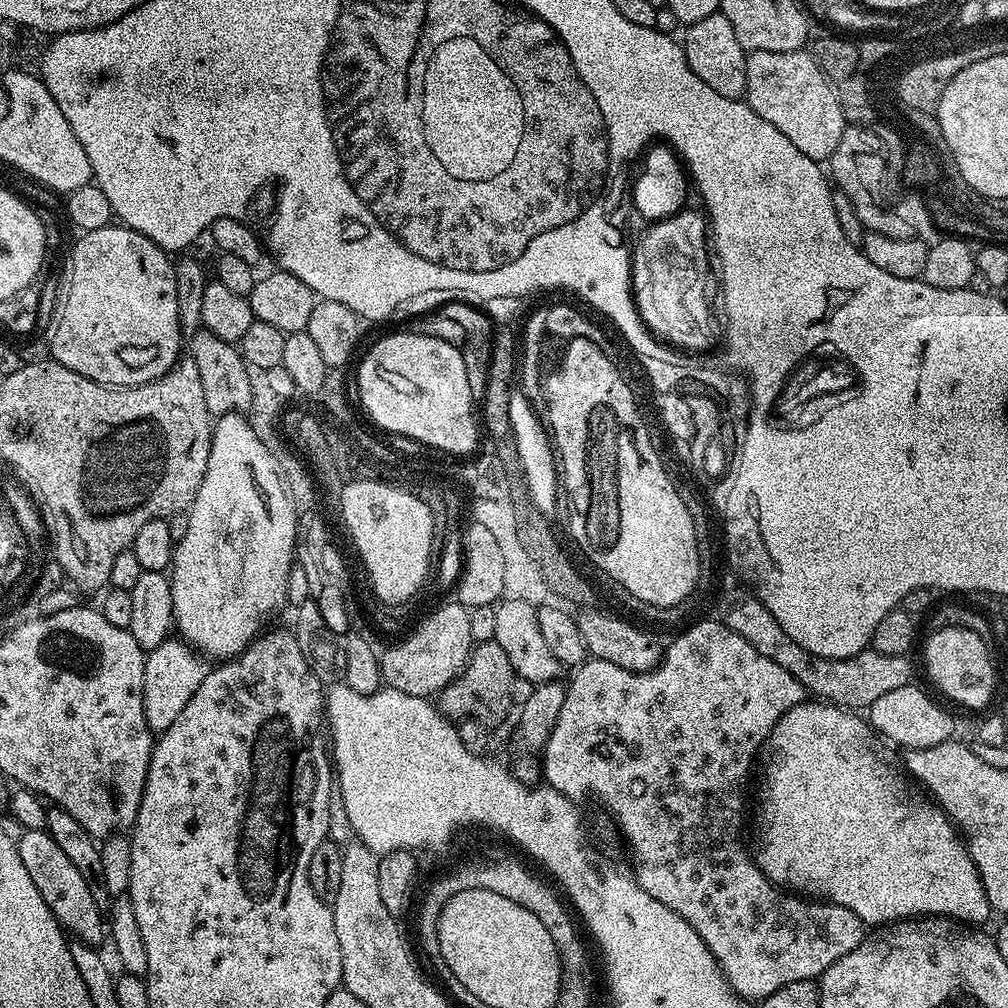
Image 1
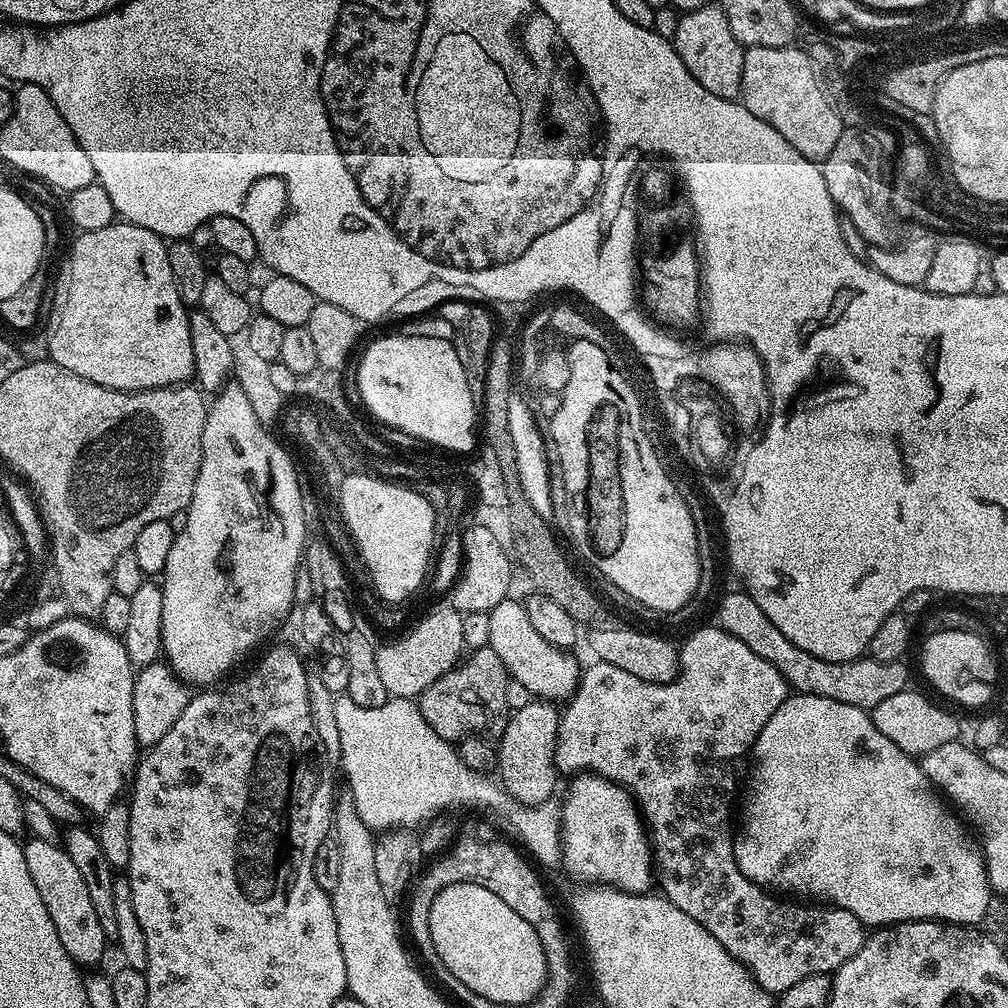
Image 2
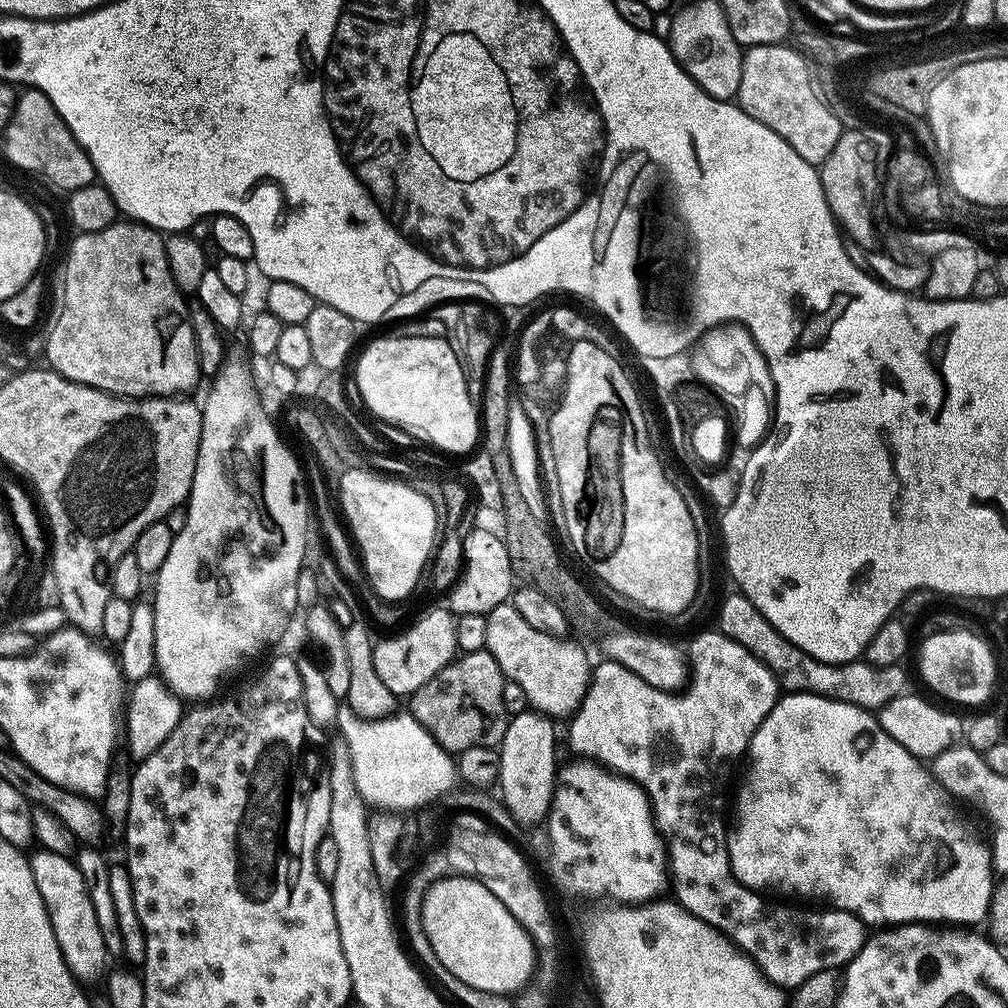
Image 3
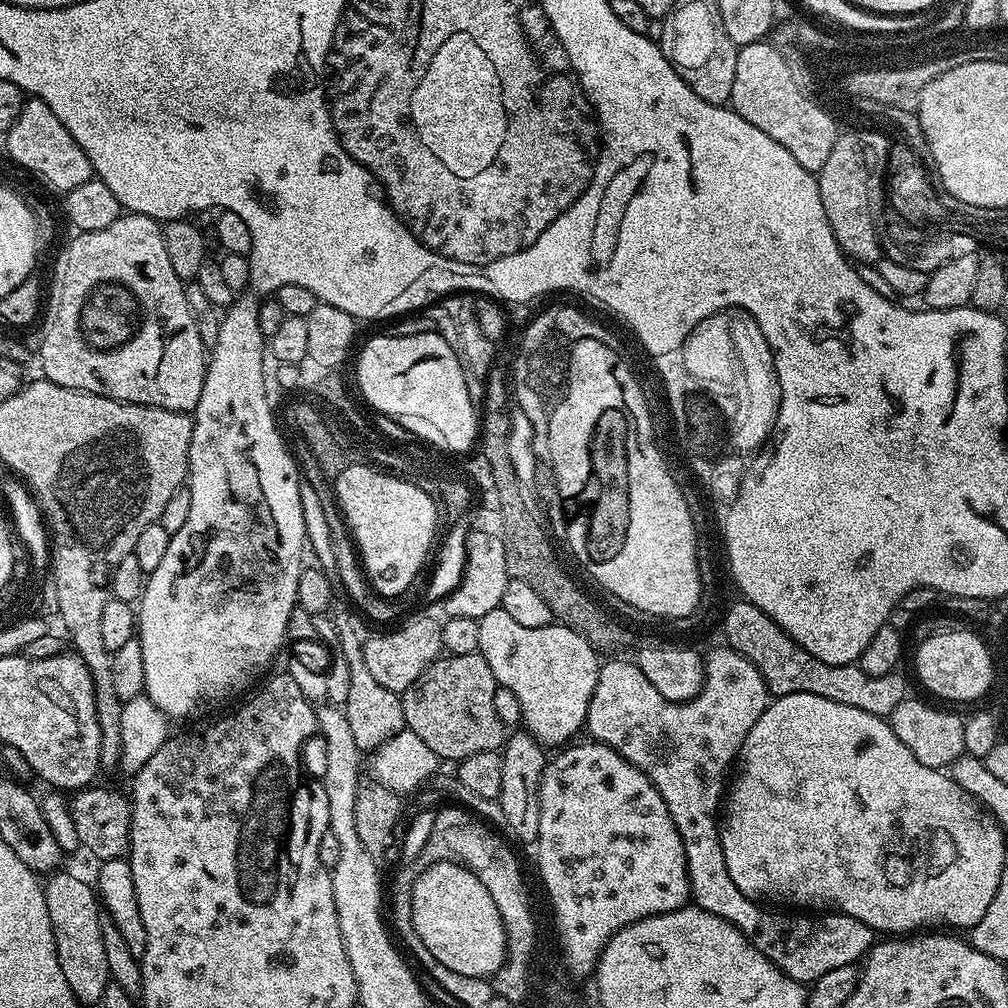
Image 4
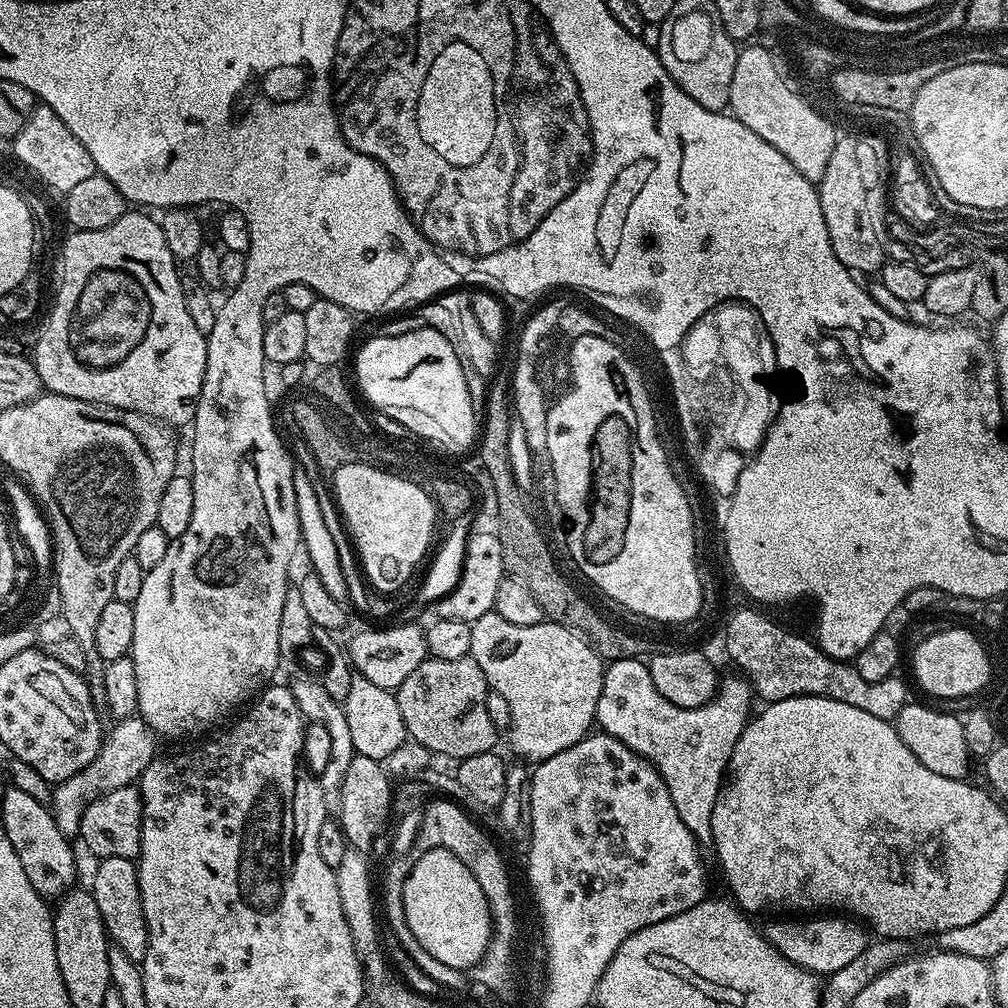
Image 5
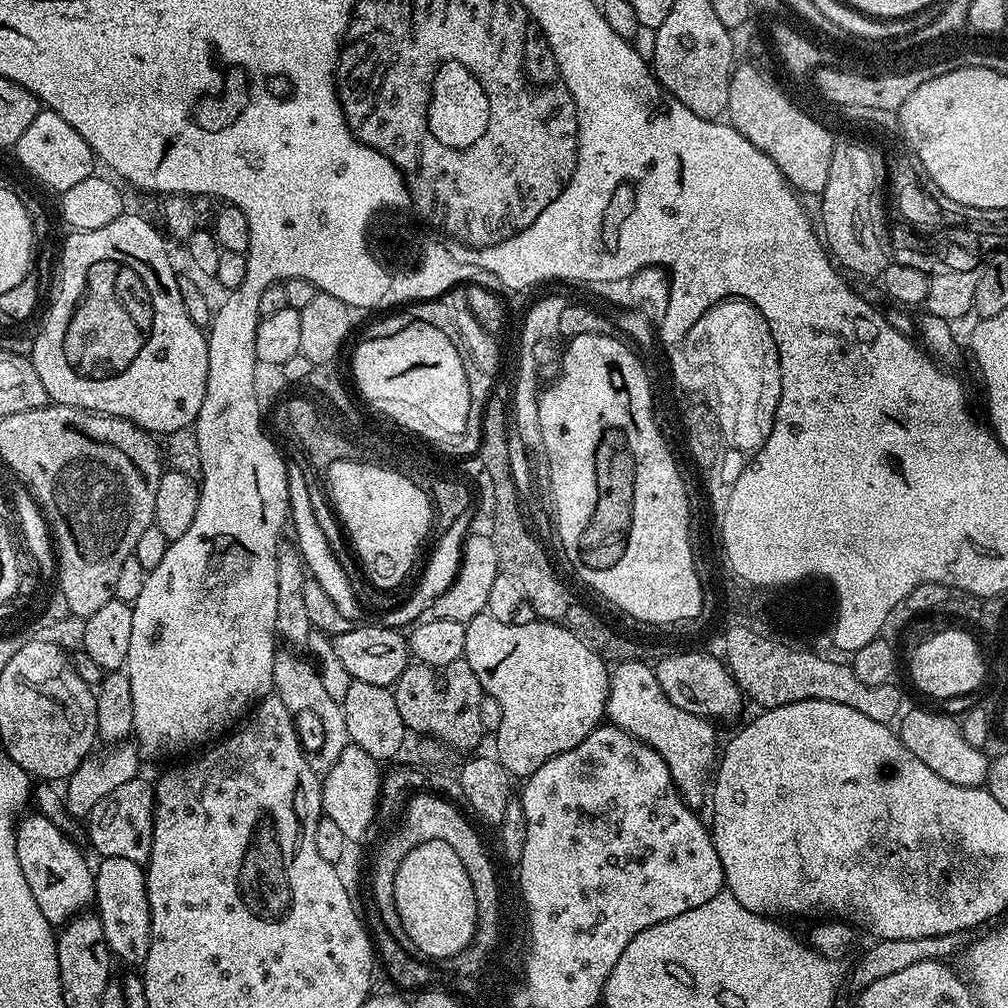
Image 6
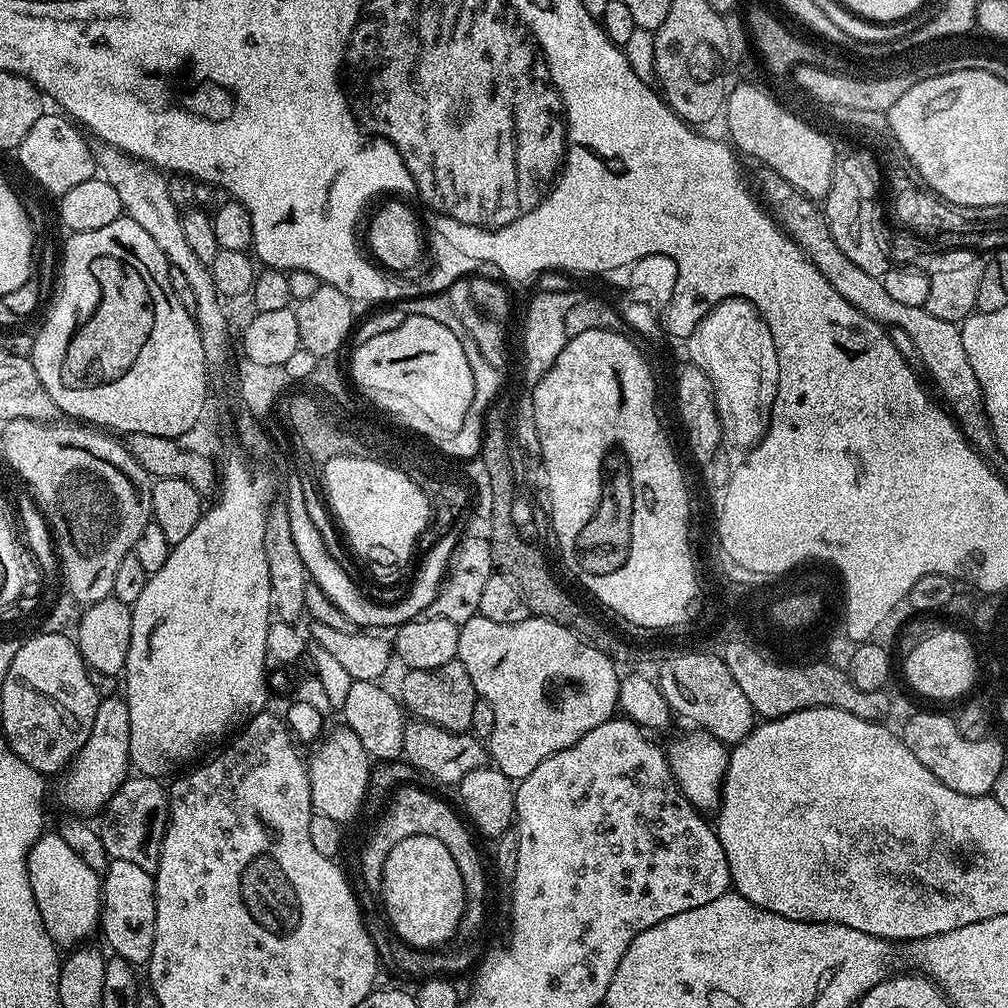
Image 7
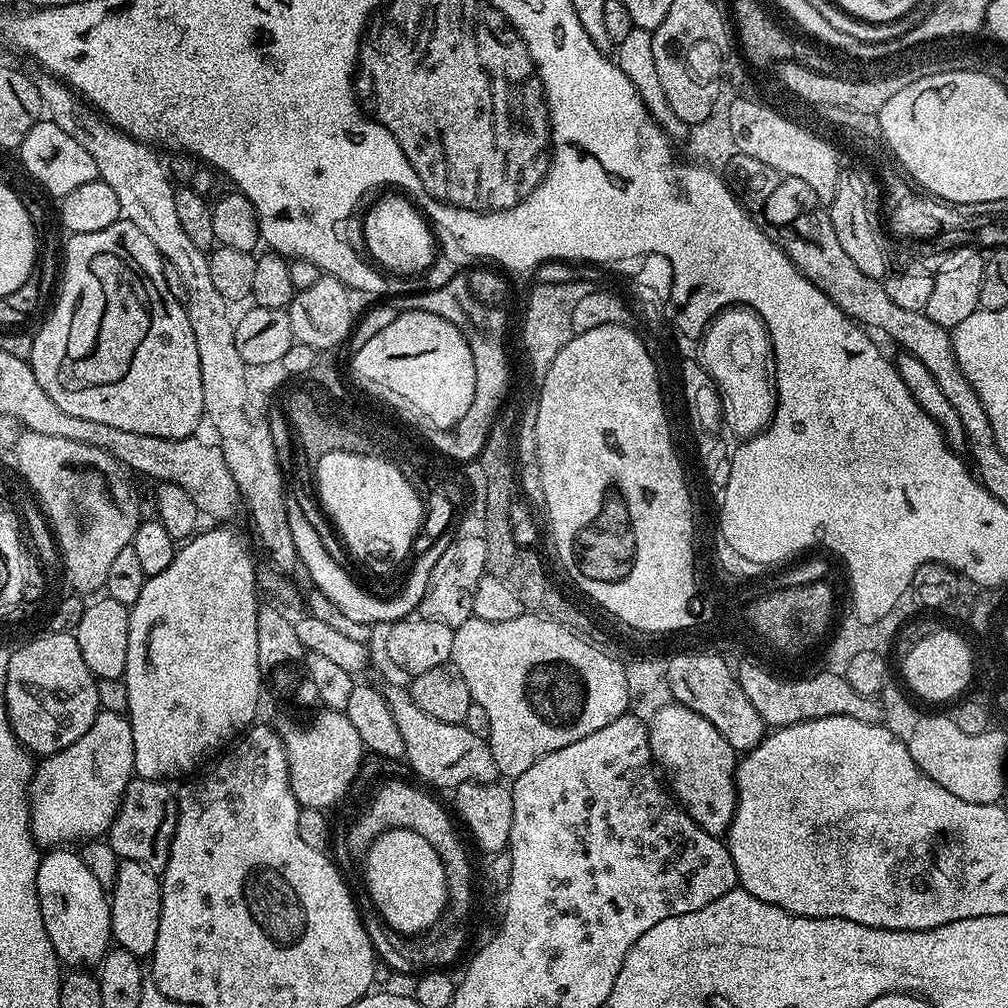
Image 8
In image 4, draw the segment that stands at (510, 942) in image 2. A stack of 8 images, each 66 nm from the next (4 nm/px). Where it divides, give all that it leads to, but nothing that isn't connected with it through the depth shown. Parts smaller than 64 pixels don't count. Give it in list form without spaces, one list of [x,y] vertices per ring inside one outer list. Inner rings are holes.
[[[432,864],[428,871],[419,873],[412,883],[412,917],[414,930],[418,930],[426,950],[430,950],[430,954],[434,954],[442,966],[452,968],[454,974],[462,974],[465,978],[492,978],[503,966],[508,954],[508,936],[500,921],[498,906],[492,904],[490,890],[486,890],[483,882],[476,879],[474,873],[469,872],[463,864]]]

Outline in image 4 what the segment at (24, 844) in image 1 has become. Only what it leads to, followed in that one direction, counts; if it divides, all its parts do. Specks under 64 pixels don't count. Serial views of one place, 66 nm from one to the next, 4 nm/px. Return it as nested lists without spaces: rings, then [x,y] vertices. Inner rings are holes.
[[[57,870],[43,881],[46,910],[50,914],[58,950],[58,966],[62,966],[62,974],[66,974],[66,982],[70,982],[70,990],[81,1006],[99,1005],[110,982],[106,950],[102,946],[102,905],[89,881],[87,884],[82,877],[64,871]]]

